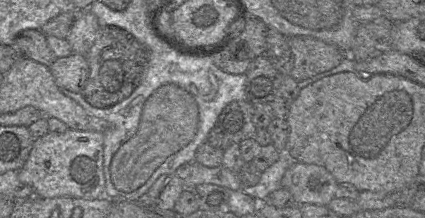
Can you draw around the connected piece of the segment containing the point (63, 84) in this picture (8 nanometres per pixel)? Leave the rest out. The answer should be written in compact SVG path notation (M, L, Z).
M72 53L55 58L49 66L50 73L60 89L82 92L88 79L88 63L84 55Z

